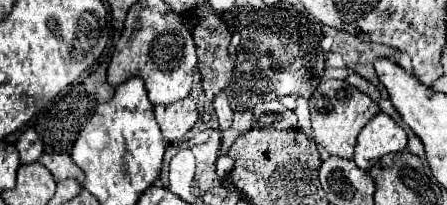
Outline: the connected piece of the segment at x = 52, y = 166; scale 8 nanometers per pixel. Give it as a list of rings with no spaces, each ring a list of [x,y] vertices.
[[[43,154],[39,162],[53,174],[57,182],[65,178],[75,178],[79,184],[83,184],[83,170],[71,160],[69,154]]]

